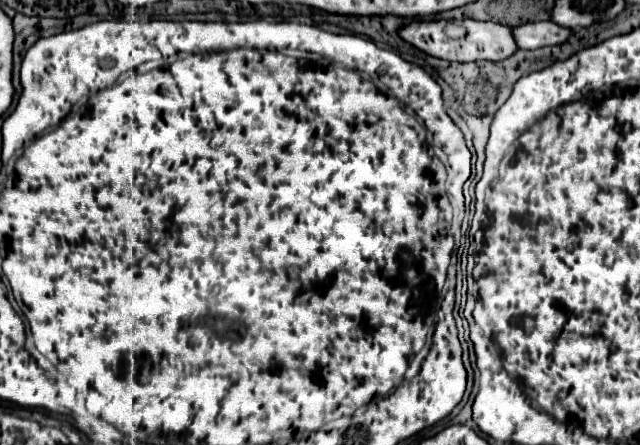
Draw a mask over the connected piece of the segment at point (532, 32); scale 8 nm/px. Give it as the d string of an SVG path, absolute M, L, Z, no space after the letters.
M526 22L514 26L512 36L518 50L534 50L534 48L562 44L570 36L570 30L554 22Z

